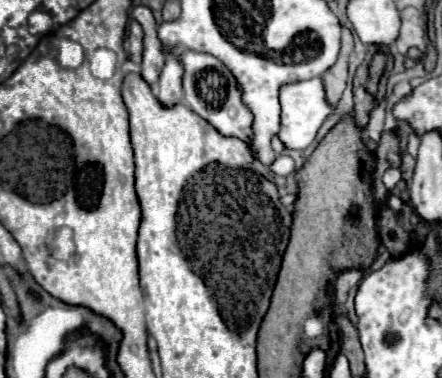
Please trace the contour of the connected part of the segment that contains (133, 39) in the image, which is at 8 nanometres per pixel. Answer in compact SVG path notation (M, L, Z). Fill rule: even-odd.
M134 20L130 24L130 34L128 34L128 56L134 64L142 62L142 28Z

